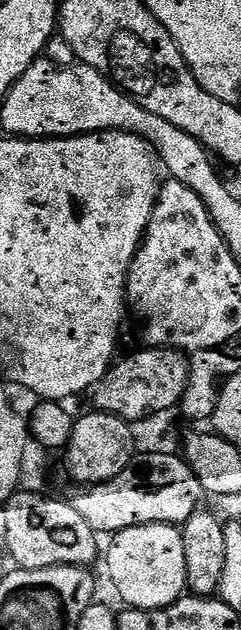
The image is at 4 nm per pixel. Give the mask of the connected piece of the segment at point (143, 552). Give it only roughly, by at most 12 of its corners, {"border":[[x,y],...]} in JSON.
{"border":[[138,524],[106,545],[126,607],[167,608],[187,592],[173,524]]}

